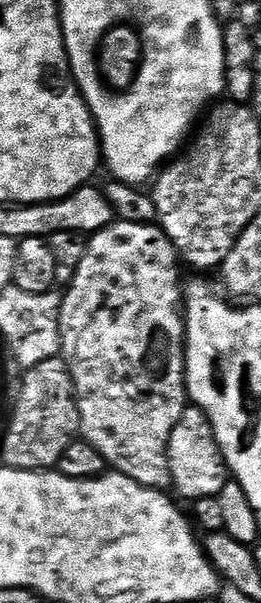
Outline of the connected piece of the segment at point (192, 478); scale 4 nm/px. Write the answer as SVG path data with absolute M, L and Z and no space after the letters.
M188 408L180 416L176 428L172 428L172 436L168 440L168 468L172 472L173 489L179 490L187 500L215 498L226 486L226 464L210 421L202 410Z

